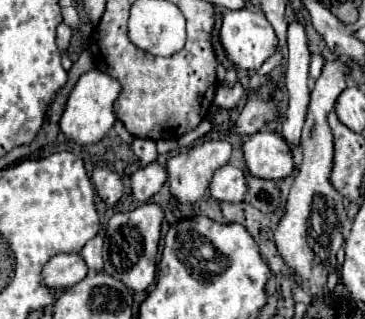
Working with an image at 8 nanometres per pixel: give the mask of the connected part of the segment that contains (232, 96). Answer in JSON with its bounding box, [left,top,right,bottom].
[213,83,243,111]

